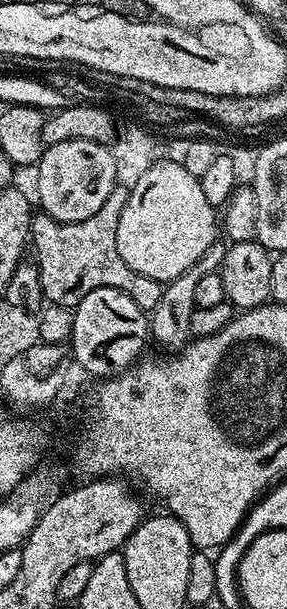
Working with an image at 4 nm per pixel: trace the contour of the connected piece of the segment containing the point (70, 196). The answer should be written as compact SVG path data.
M70 140L46 145L37 165L39 181L35 188L39 191L38 207L40 204L46 215L62 224L93 218L93 214L105 206L105 198L109 198L116 188L118 170L116 153L106 144L92 140Z

